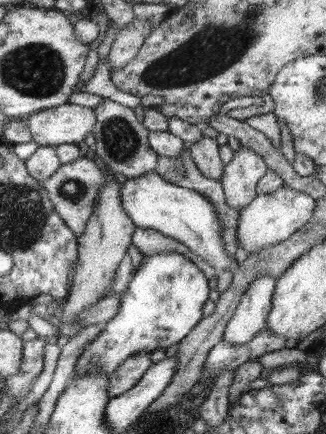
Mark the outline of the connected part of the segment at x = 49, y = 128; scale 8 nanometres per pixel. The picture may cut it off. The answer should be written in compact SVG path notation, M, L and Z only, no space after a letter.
M70 102L39 110L24 119L35 143L41 146L77 144L83 146L86 136L94 130L95 109Z

